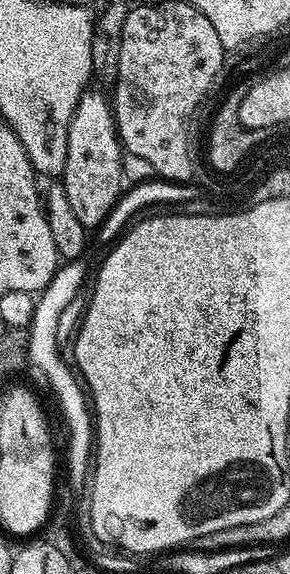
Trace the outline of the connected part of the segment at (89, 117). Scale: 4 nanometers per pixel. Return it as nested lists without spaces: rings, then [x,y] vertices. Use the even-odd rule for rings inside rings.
[[[93,88],[83,90],[68,124],[68,156],[60,176],[60,185],[68,194],[68,205],[80,224],[97,228],[114,211],[114,205],[124,193],[123,153],[111,99]]]

